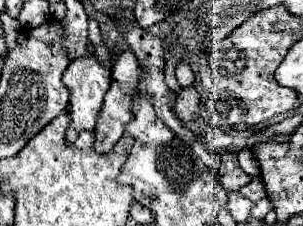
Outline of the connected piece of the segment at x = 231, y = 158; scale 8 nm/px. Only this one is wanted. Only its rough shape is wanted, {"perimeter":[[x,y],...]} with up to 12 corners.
{"perimeter":[[234,151],[222,153],[218,177],[226,191],[252,181]]}

